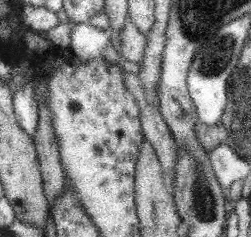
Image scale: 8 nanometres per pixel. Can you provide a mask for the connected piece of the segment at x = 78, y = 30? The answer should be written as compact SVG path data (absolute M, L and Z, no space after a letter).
M69 22L71 42L69 49L80 61L105 59L103 51L111 45L111 34L89 22Z

